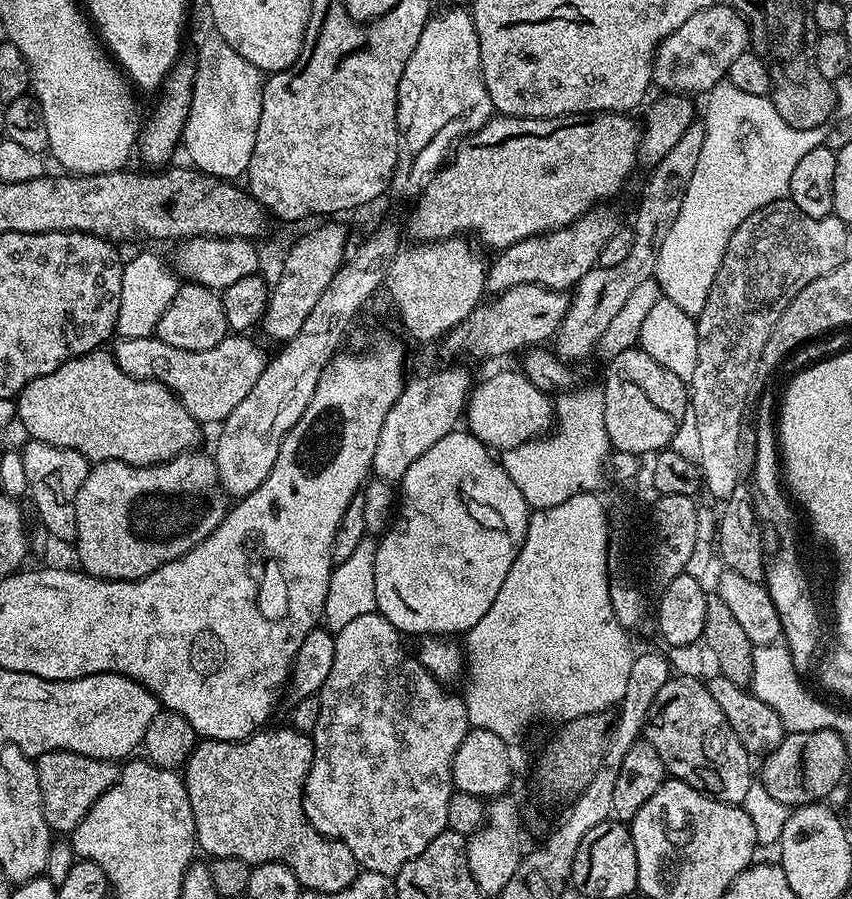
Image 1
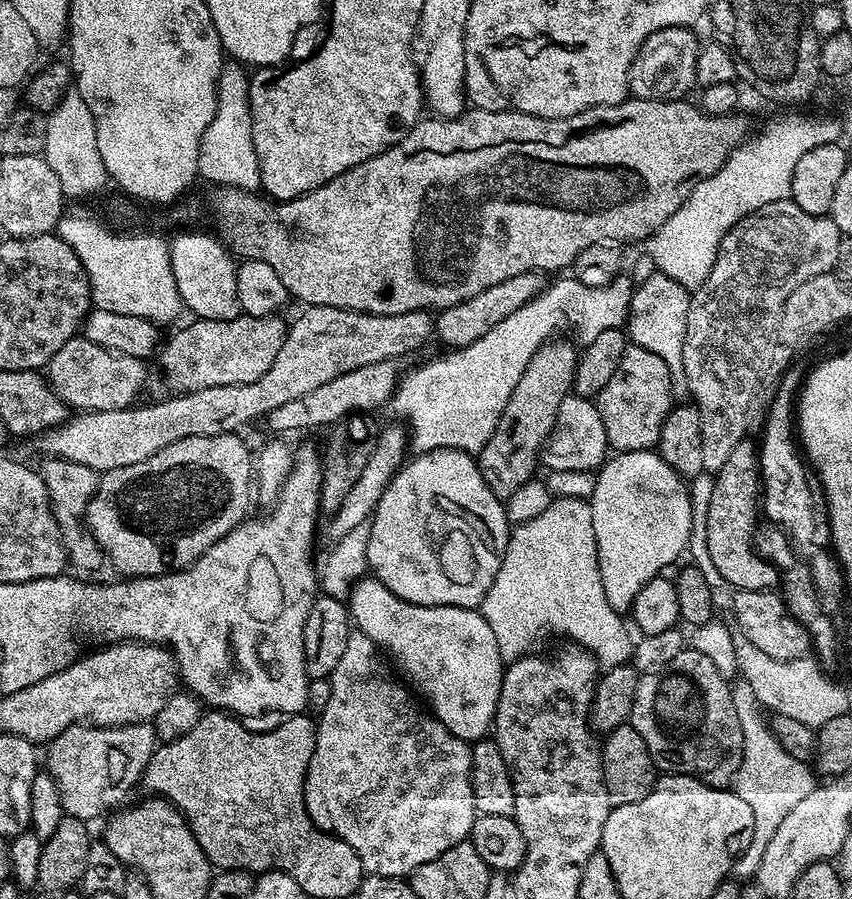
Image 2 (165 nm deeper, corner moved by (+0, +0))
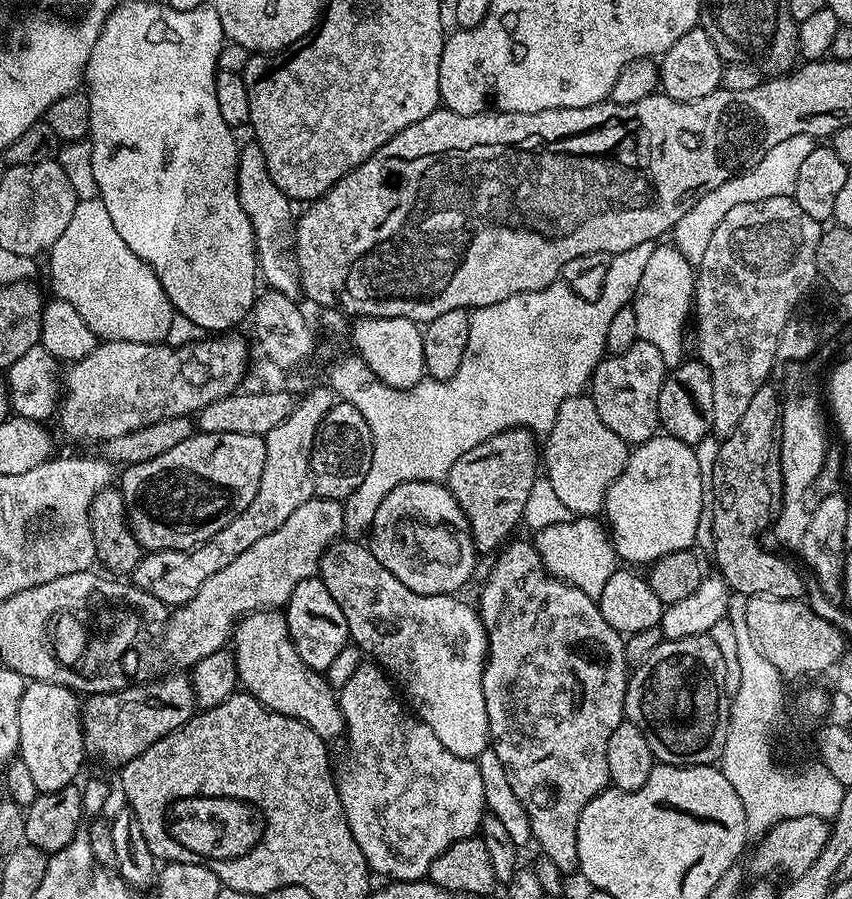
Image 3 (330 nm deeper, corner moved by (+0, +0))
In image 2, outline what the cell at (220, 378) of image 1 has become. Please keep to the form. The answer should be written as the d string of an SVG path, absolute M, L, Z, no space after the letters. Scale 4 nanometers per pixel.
M78 334L66 342L66 346L62 346L62 350L58 350L46 365L46 379L56 397L63 400L69 409L105 412L133 407L141 399L140 391L148 380L148 368L144 364L147 363L139 356L111 352Z

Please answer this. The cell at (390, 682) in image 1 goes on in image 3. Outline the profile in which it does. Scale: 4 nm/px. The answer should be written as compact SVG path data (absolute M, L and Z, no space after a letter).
M362 662L358 670L354 670L350 682L339 689L338 699L348 740L348 765L341 772L339 769L334 779L350 834L354 834L358 850L362 850L375 875L377 872L385 876L383 879L388 882L425 879L434 858L441 856L454 842L481 831L486 809L482 774L478 774L476 761L450 754L450 750L438 742L434 730L409 711L393 681L375 662Z

